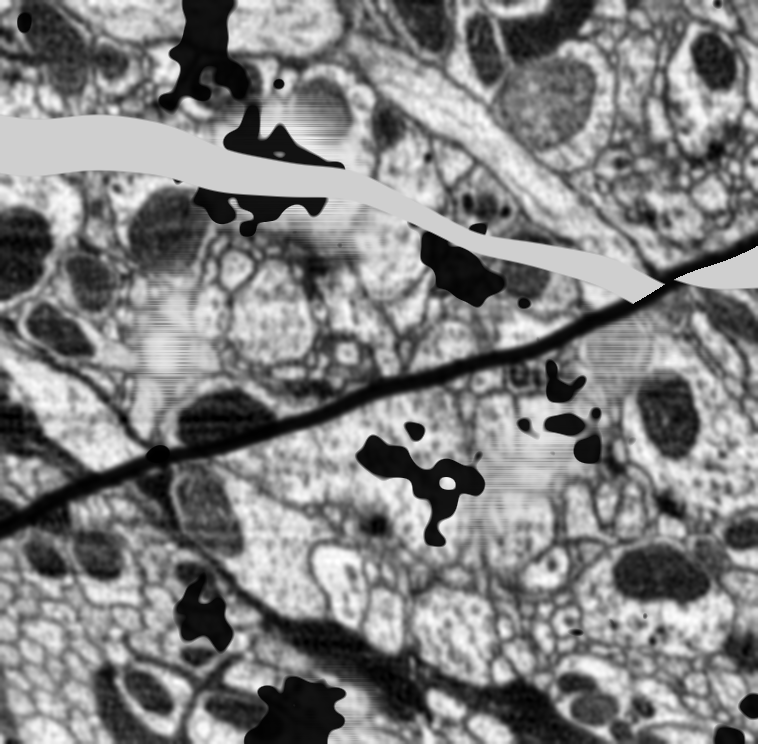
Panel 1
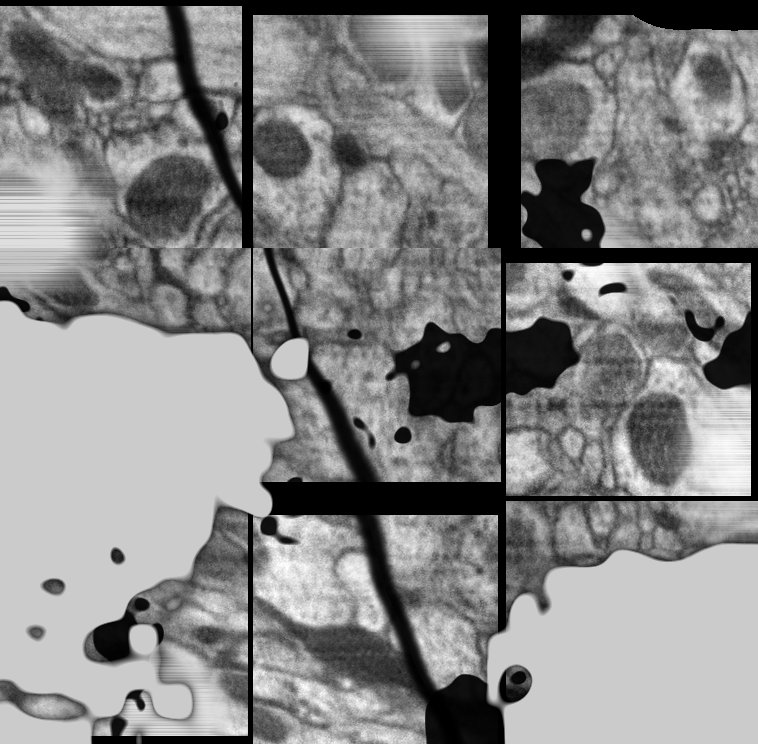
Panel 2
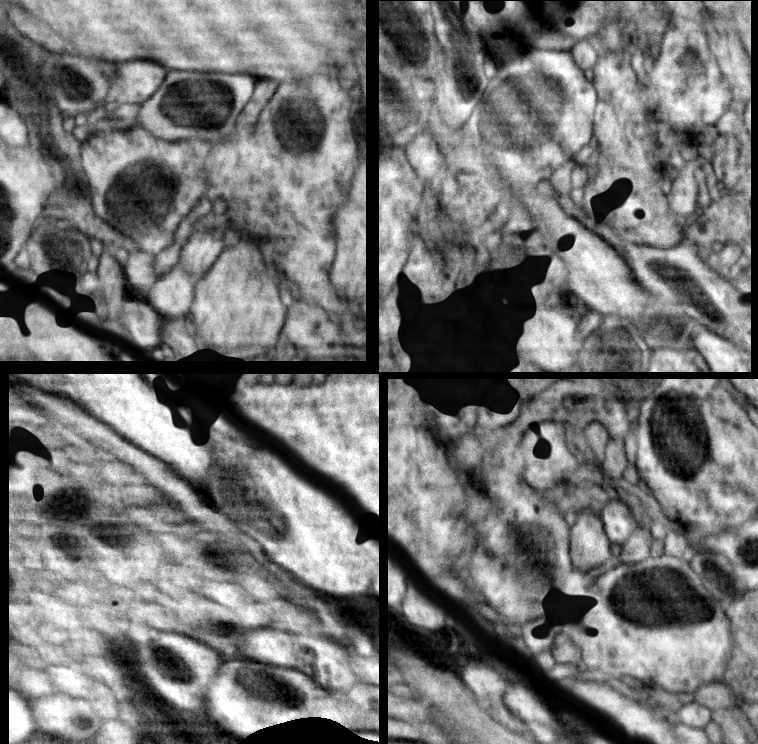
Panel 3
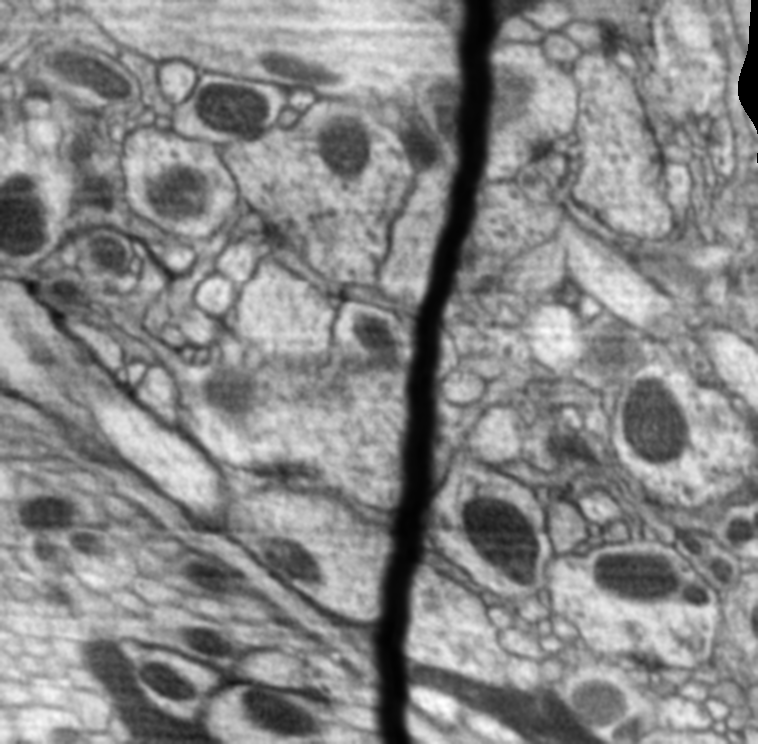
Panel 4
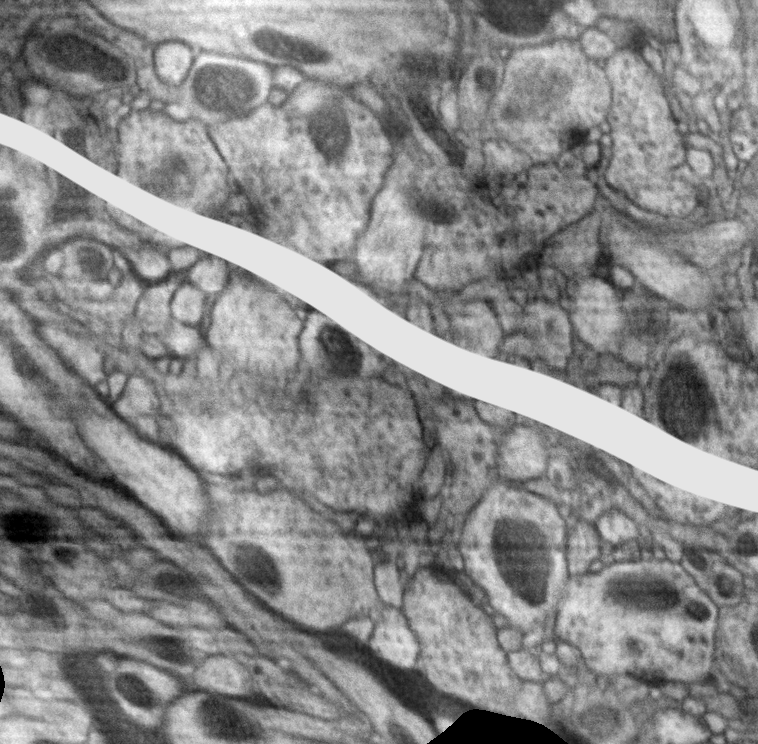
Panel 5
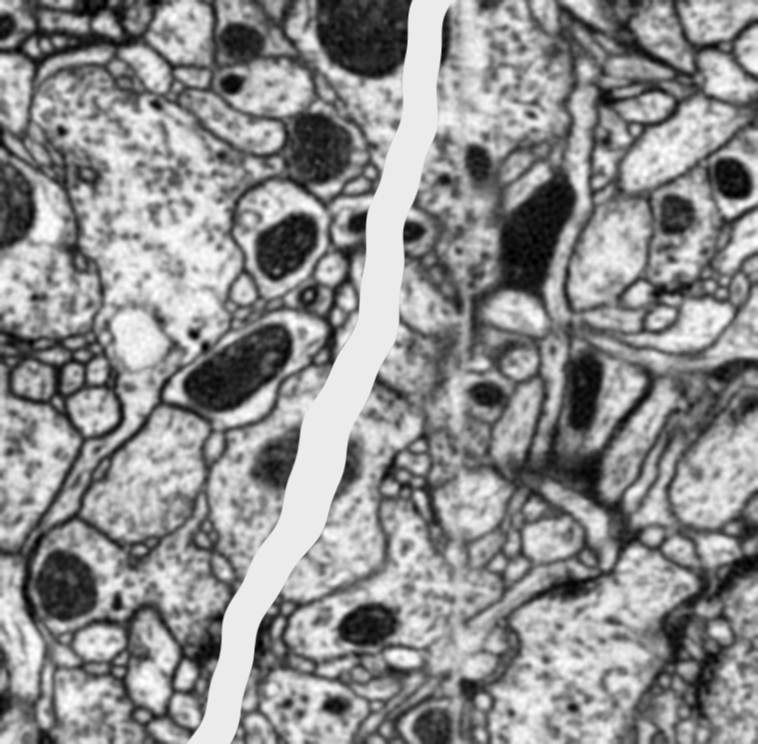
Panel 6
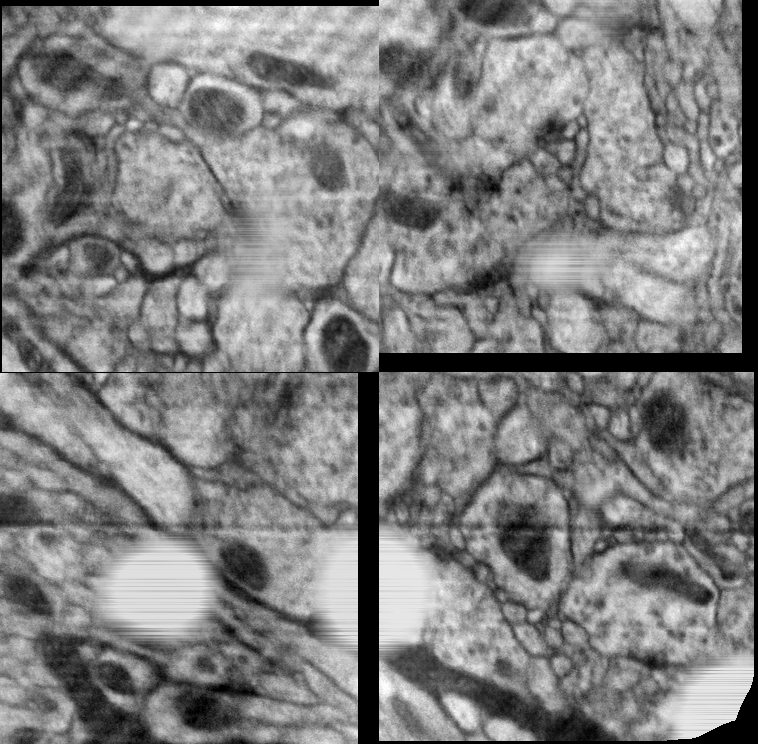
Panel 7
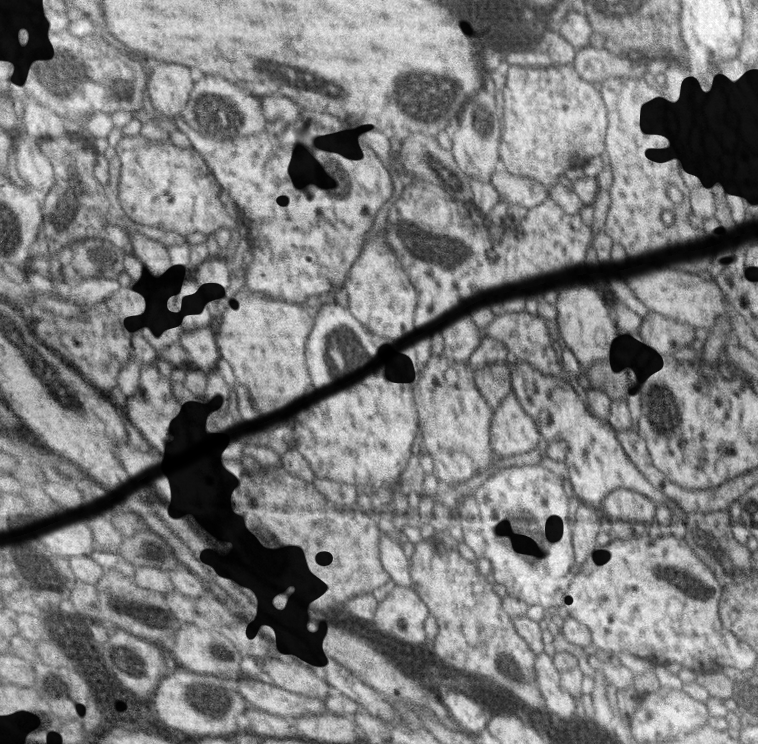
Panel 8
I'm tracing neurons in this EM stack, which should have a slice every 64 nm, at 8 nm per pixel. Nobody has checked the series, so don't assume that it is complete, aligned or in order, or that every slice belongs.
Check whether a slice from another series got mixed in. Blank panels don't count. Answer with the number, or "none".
6

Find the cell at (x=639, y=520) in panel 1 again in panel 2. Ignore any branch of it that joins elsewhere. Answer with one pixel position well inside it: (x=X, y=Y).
(x=625, y=540)

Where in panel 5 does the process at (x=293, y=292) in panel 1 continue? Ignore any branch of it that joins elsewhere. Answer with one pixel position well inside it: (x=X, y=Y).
(x=257, y=330)

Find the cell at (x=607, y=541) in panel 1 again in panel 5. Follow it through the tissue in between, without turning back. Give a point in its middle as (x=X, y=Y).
(x=584, y=542)

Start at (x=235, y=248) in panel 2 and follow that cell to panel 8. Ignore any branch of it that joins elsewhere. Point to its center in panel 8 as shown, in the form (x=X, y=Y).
(x=214, y=275)

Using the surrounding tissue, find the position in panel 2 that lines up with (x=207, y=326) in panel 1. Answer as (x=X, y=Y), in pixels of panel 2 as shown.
(x=208, y=280)

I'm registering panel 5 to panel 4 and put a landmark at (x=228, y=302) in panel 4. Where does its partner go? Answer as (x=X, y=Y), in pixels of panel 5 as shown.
(x=202, y=311)

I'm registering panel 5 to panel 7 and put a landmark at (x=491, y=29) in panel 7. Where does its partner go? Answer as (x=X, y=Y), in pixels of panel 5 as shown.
(x=512, y=36)

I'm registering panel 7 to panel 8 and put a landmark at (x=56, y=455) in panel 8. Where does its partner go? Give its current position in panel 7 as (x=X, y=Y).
(x=28, y=438)

